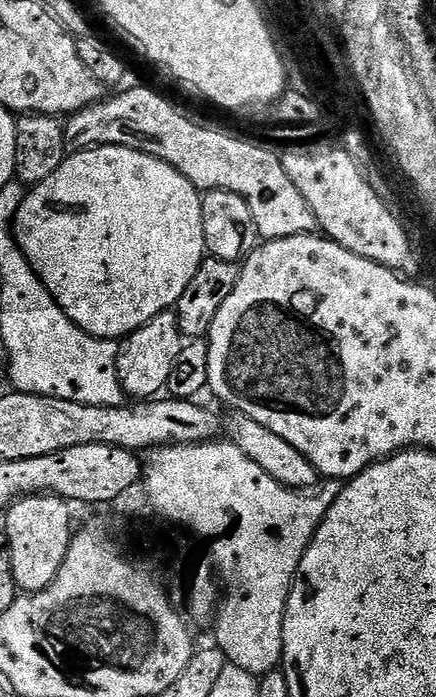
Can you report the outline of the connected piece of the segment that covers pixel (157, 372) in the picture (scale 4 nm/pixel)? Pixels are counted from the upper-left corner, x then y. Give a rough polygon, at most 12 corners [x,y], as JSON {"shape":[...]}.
{"shape":[[172,310],[129,334],[116,353],[125,397],[168,387],[186,338]]}

